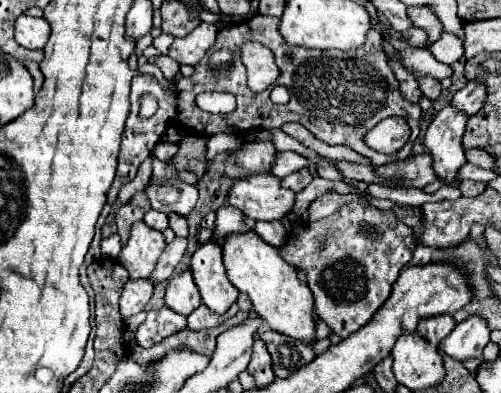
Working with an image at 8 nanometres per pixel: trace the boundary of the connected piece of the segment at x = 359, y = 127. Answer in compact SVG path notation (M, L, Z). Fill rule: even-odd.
M252 16L244 22L238 22L234 26L224 26L222 30L218 30L218 38L214 44L216 48L230 48L234 52L234 62L232 62L232 72L228 74L228 82L220 82L206 76L206 60L198 62L194 66L194 74L192 76L182 76L168 80L166 90L162 92L162 84L150 76L150 74L138 74L132 78L132 92L130 92L130 116L126 120L126 128L122 134L122 150L120 150L120 158L118 158L118 170L116 170L116 178L114 184L108 192L108 202L104 206L104 210L100 212L100 218L96 222L96 234L94 240L90 244L90 250L86 254L86 260L79 269L79 278L82 286L86 288L86 292L90 294L90 306L94 306L94 290L90 288L88 282L87 267L90 262L94 262L96 258L100 258L100 228L108 216L110 206L116 202L118 190L128 184L130 180L134 180L138 166L150 156L152 148L158 144L158 140L162 138L162 132L166 132L166 128L172 124L180 126L186 134L194 132L196 136L214 136L214 134L234 134L238 136L238 130L242 134L248 134L252 130L264 128L264 130L272 130L272 128L280 128L286 122L298 122L304 128L308 128L318 140L326 142L326 144L340 144L340 146L348 146L354 152L366 156L372 160L374 166L384 166L388 162L396 162L396 160L406 160L412 156L412 146L414 140L418 136L418 122L420 122L420 106L410 104L402 98L398 82L394 78L394 72L388 66L388 56L382 50L382 36L376 30L368 30L368 38L364 42L364 46L350 50L350 52L342 52L342 50L310 50L310 48L294 48L288 46L284 42L284 38L278 32L278 18L272 16ZM250 40L258 40L260 44L264 44L266 48L272 50L276 64L280 68L280 78L276 80L276 86L286 86L290 92L290 102L288 104L274 104L270 100L270 88L254 94L248 86L246 86L246 68L240 60L240 46L244 42ZM204 90L212 90L212 92L230 92L236 96L236 110L230 114L208 114L202 112L196 104L194 98L196 94L204 92ZM144 94L152 94L158 100L158 110L152 118L142 120L140 118L140 98ZM388 116L402 116L408 126L410 126L410 138L406 142L406 146L396 152L396 154L380 154L374 152L372 148L368 148L364 144L364 136L370 128L374 128L380 120L388 118Z

